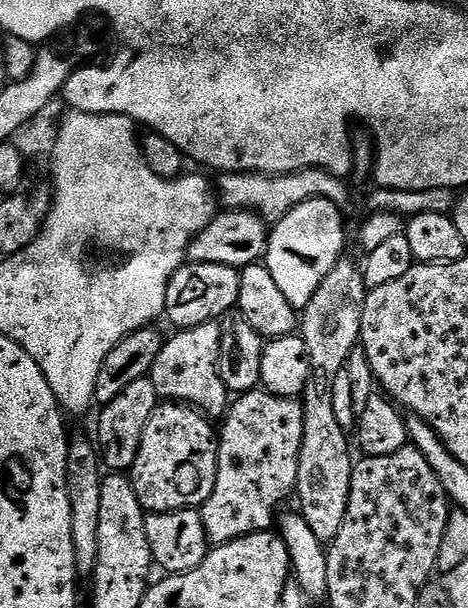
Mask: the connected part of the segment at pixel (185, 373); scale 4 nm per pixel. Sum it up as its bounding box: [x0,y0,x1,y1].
[148,320,232,420]

